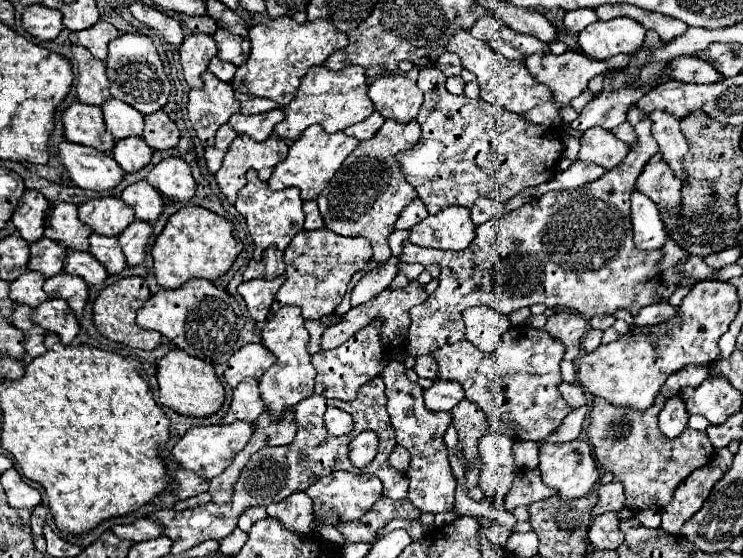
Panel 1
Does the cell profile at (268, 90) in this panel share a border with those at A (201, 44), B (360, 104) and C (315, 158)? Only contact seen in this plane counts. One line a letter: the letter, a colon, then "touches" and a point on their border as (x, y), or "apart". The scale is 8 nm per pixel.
A: apart
B: touches (300, 83)
C: apart

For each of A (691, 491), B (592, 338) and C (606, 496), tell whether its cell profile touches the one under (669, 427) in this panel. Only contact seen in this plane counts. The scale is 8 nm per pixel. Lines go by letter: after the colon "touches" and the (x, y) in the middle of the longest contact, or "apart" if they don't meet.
A: apart
B: apart
C: apart

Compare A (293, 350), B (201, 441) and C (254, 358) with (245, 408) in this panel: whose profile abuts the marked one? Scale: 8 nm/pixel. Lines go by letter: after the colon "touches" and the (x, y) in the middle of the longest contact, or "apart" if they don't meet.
A: touches (261, 396)
B: touches (237, 420)
C: touches (245, 379)

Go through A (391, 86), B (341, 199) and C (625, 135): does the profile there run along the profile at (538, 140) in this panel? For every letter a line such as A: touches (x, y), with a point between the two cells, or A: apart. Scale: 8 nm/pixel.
A: touches (423, 97)
B: touches (407, 150)
C: apart

